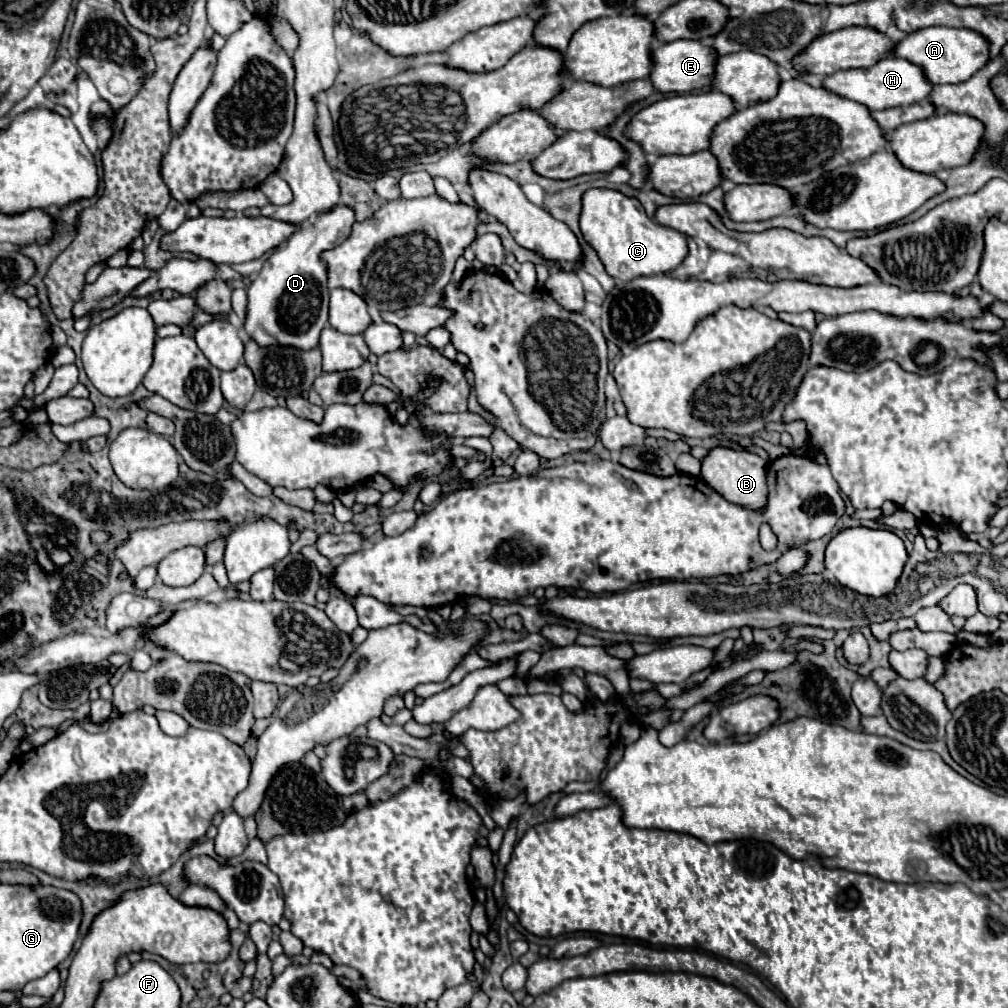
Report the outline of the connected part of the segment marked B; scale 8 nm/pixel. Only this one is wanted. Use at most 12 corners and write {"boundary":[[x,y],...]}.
{"boundary":[[715,447],[701,477],[729,503],[767,505],[767,459]]}

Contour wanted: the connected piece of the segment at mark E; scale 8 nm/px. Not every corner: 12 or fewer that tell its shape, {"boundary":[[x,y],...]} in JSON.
{"boundary":[[699,41],[651,49],[659,93],[711,85],[717,53]]}

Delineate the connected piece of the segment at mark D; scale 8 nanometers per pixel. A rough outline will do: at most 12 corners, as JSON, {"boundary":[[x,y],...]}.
{"boundary":[[337,205],[295,229],[247,287],[243,331],[315,349],[327,325],[319,253],[349,235]]}

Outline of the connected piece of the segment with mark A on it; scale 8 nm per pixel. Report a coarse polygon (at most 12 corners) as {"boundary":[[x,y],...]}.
{"boundary":[[925,27],[893,55],[929,83],[963,83],[989,61],[971,29]]}

